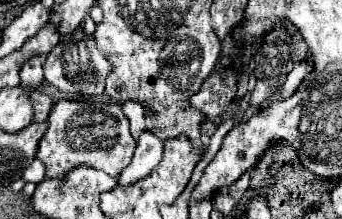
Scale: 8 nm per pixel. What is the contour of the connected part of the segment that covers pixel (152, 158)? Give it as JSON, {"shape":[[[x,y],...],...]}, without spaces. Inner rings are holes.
{"shape":[[[143,132],[141,138],[137,140],[137,148],[131,164],[119,174],[119,184],[129,186],[131,182],[145,178],[159,164],[161,154],[163,154],[163,142],[155,138],[155,134]]]}

